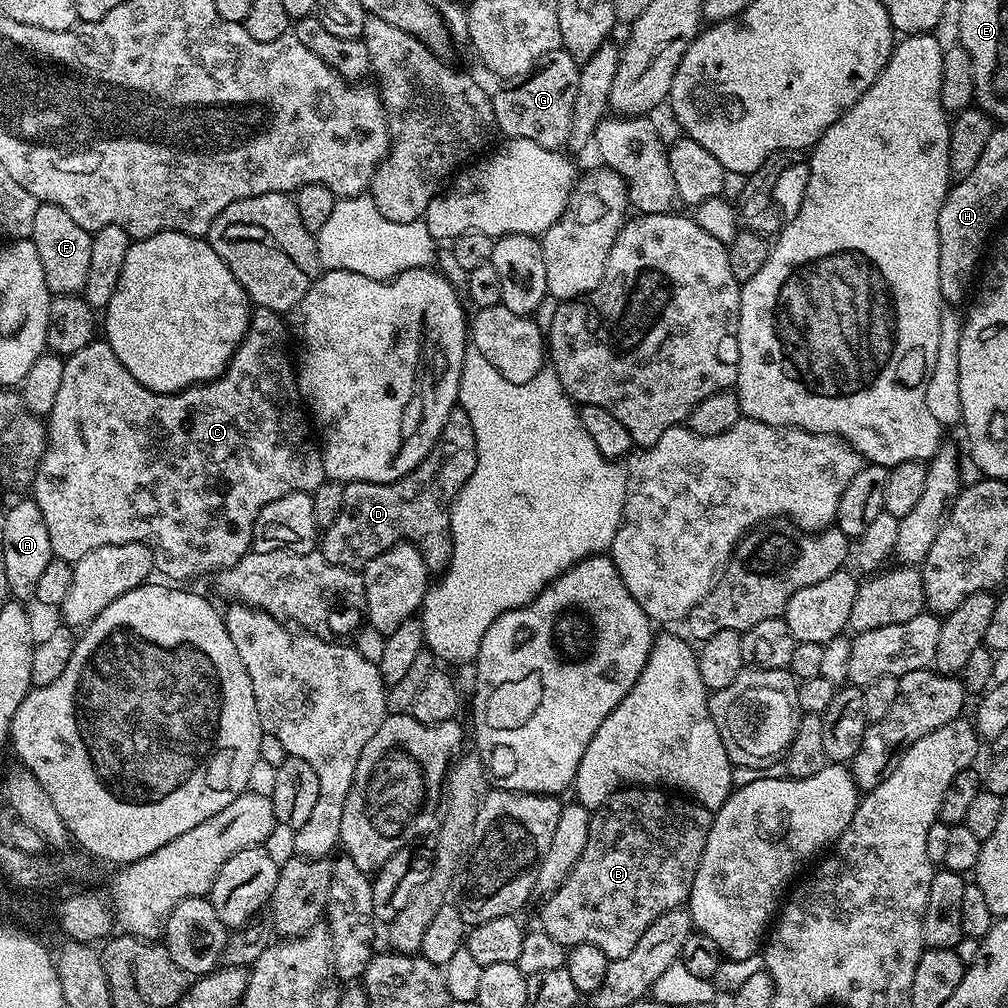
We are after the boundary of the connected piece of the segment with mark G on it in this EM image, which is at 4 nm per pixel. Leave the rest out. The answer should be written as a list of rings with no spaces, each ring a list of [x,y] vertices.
[[[561,46],[542,57],[521,84],[491,93],[496,127],[513,140],[538,142],[538,146],[563,149],[572,129],[574,94],[578,94],[580,64]]]

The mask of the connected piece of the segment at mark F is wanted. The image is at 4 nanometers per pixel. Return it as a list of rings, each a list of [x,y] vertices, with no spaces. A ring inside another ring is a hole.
[[[43,202],[37,203],[34,214],[34,230],[31,237],[42,258],[42,274],[46,274],[46,286],[49,292],[57,296],[75,296],[83,293],[86,278],[90,278],[90,246],[92,233],[86,231],[62,206]]]

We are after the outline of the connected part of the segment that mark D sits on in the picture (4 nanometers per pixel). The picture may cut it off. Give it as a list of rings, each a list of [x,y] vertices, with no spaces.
[[[455,407],[452,413],[449,414],[448,420],[444,423],[444,429],[436,444],[432,447],[432,452],[421,462],[418,467],[410,474],[406,474],[400,480],[395,480],[389,484],[371,484],[365,480],[354,480],[344,484],[344,505],[342,510],[338,514],[338,518],[334,518],[334,522],[329,528],[323,529],[322,535],[318,540],[318,551],[326,558],[326,562],[331,564],[337,564],[343,568],[355,568],[357,570],[363,569],[371,560],[383,557],[391,550],[395,544],[400,544],[403,540],[409,540],[414,547],[417,548],[419,559],[426,562],[429,573],[440,574],[448,566],[448,559],[452,557],[452,503],[455,502],[457,494],[460,492],[460,487],[470,478],[470,474],[474,474],[474,466],[476,465],[476,459],[478,458],[478,446],[474,442],[474,426],[470,426],[470,414],[466,414],[466,410],[462,407]]]

